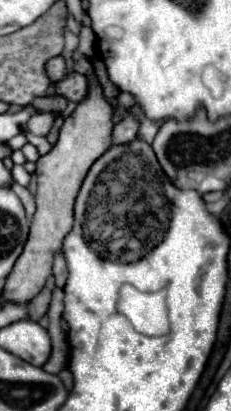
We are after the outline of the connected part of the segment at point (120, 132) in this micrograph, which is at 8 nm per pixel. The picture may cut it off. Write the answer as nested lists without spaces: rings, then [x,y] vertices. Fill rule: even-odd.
[[[128,114],[124,120],[120,120],[114,126],[114,144],[126,144],[126,142],[134,140],[136,134],[138,134],[138,126],[140,126],[138,118]]]

